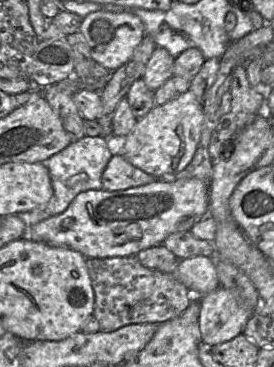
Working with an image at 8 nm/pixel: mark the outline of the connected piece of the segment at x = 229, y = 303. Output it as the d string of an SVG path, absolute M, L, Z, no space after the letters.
M219 286L200 299L199 326L201 344L210 348L241 334L252 316L239 305L234 294Z

